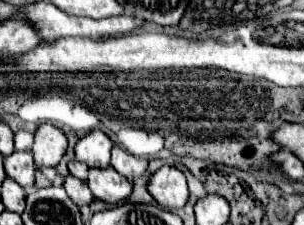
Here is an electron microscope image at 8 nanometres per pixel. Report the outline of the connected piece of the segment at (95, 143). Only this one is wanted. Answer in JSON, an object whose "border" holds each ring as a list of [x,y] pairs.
{"border":[[[95,130],[79,138],[75,146],[75,158],[79,162],[85,162],[89,168],[107,168],[111,158],[111,148],[113,142],[109,140],[109,136],[103,134],[101,130]]]}

